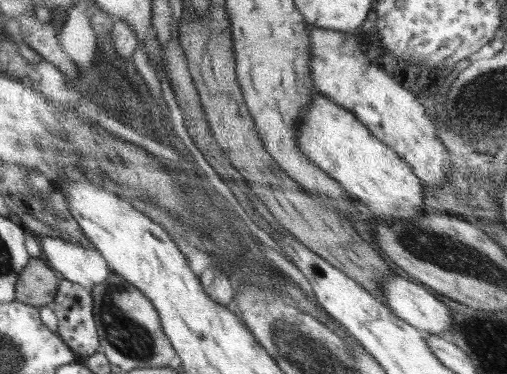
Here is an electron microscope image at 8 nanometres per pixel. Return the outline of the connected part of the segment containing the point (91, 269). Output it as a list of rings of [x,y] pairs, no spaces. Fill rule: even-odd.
[[[58,237],[41,239],[42,258],[63,278],[91,290],[111,273],[106,260],[95,248]]]

